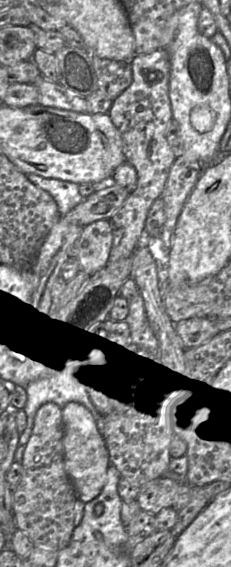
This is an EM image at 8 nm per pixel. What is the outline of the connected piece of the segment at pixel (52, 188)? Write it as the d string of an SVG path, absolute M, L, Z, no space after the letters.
M26 174L26 177L37 187L48 192L58 206L60 216L67 214L84 198L79 193L79 185L70 181L44 178L36 174Z

